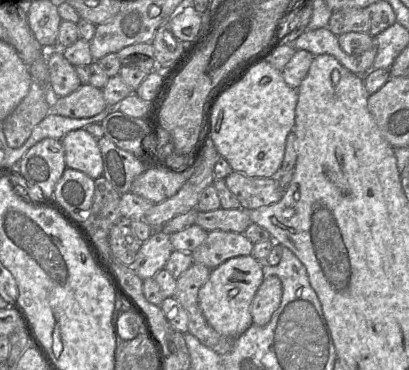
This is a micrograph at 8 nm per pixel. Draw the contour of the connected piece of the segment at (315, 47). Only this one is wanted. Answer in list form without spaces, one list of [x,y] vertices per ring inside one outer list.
[[[327,27],[304,31],[293,42],[287,43],[296,50],[307,50],[314,56],[329,54],[334,56],[344,67],[353,73],[360,74],[356,56],[347,54],[340,46],[338,36]]]

